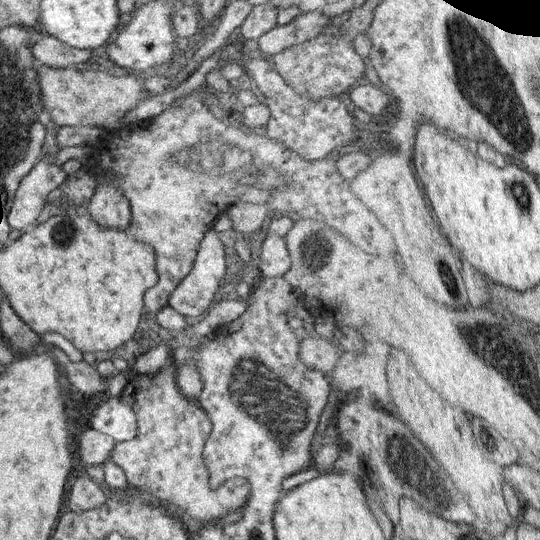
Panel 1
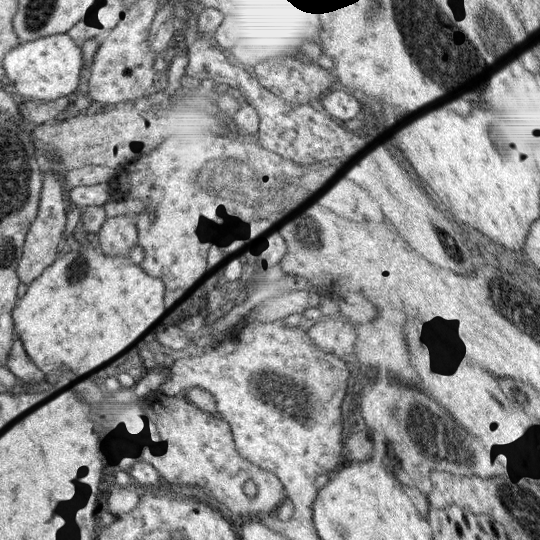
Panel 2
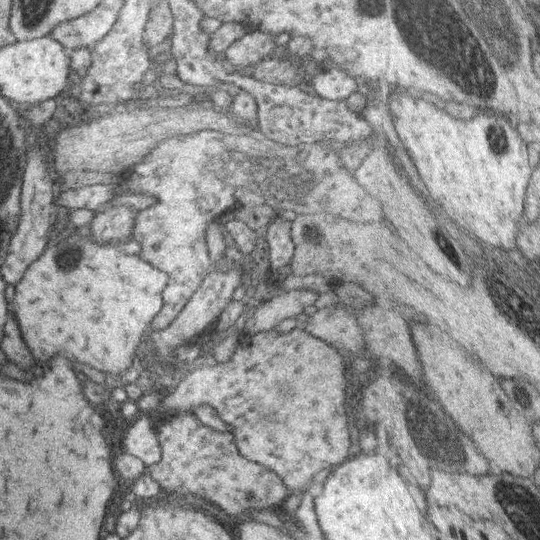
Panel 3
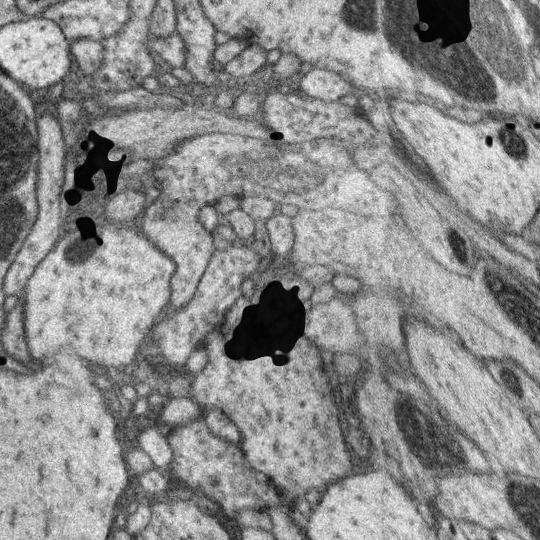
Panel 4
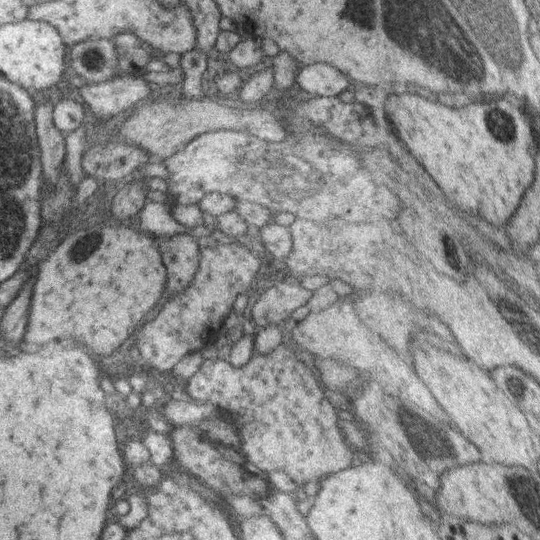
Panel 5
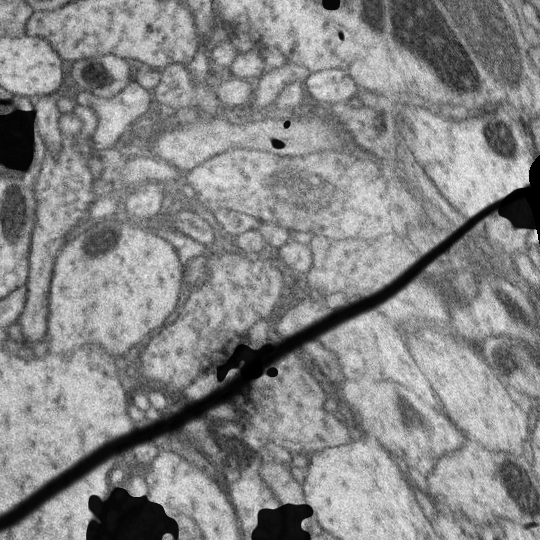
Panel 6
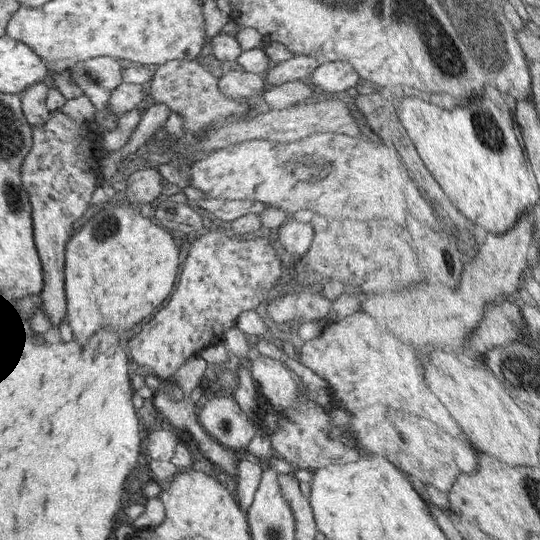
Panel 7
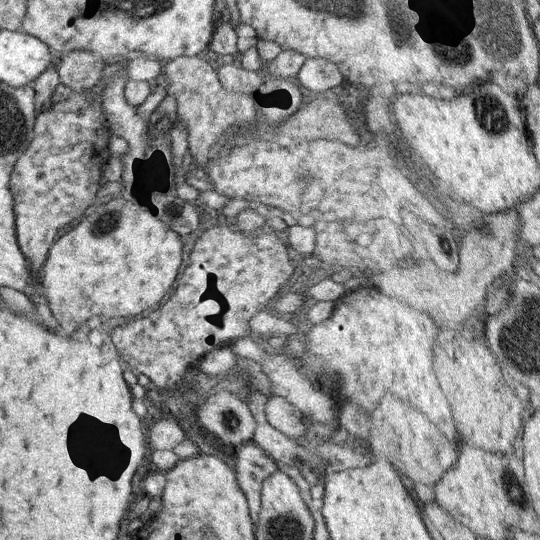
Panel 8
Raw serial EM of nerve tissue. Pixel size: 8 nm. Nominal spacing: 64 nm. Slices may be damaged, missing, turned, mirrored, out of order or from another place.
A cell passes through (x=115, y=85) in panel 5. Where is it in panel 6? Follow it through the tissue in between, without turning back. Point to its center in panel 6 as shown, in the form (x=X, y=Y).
(x=115, y=115)

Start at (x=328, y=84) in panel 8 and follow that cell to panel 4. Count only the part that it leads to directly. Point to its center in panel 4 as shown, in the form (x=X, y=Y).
(x=320, y=84)

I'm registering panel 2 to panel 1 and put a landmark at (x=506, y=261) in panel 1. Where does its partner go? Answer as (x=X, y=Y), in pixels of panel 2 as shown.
(x=499, y=214)

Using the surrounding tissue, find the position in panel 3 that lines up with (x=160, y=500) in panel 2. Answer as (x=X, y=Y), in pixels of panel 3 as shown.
(x=159, y=519)

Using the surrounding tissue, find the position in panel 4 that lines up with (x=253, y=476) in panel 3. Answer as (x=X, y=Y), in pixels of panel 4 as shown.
(x=255, y=487)

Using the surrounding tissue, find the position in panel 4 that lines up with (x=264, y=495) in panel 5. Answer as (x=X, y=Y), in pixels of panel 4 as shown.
(x=265, y=500)

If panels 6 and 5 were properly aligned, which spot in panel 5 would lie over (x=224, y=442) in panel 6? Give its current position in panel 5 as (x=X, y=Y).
(x=230, y=464)

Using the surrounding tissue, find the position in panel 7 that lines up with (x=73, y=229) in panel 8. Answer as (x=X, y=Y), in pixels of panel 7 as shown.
(x=83, y=226)

